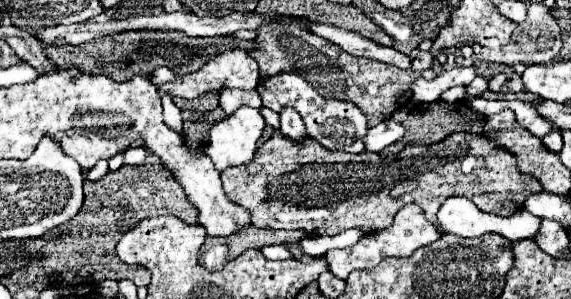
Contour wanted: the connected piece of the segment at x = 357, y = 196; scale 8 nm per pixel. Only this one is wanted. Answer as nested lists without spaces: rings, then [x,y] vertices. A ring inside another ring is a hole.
[[[275,130],[273,136],[263,146],[257,148],[255,158],[249,164],[227,168],[221,174],[221,180],[223,180],[225,196],[233,200],[235,204],[241,204],[243,208],[247,208],[251,212],[251,224],[255,224],[257,228],[287,228],[287,230],[303,228],[307,230],[307,234],[329,234],[329,236],[355,228],[355,226],[363,228],[365,232],[383,230],[391,226],[397,210],[411,202],[419,204],[427,220],[439,226],[435,214],[449,196],[465,196],[473,200],[485,212],[509,216],[517,212],[519,208],[523,208],[523,200],[529,194],[541,192],[539,180],[535,180],[533,176],[527,176],[525,172],[519,172],[515,164],[515,156],[507,152],[507,148],[503,150],[497,144],[491,144],[491,140],[487,140],[483,134],[477,136],[471,132],[455,132],[447,136],[445,140],[429,144],[429,146],[411,144],[403,152],[391,158],[381,156],[381,154],[373,154],[371,158],[367,158],[363,154],[359,156],[359,154],[325,150],[321,144],[311,140],[311,136],[307,136],[303,144],[295,144],[293,140],[287,140],[287,136],[283,136],[281,130]],[[409,178],[417,180],[419,186],[413,192],[407,192],[399,198],[391,198],[389,190]]]

